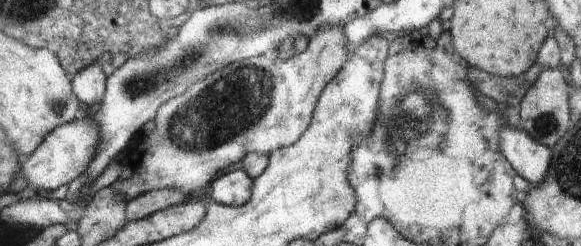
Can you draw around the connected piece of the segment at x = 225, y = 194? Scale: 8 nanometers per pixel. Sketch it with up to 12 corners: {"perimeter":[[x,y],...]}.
{"perimeter":[[239,167],[212,183],[212,201],[236,207],[253,179]]}

